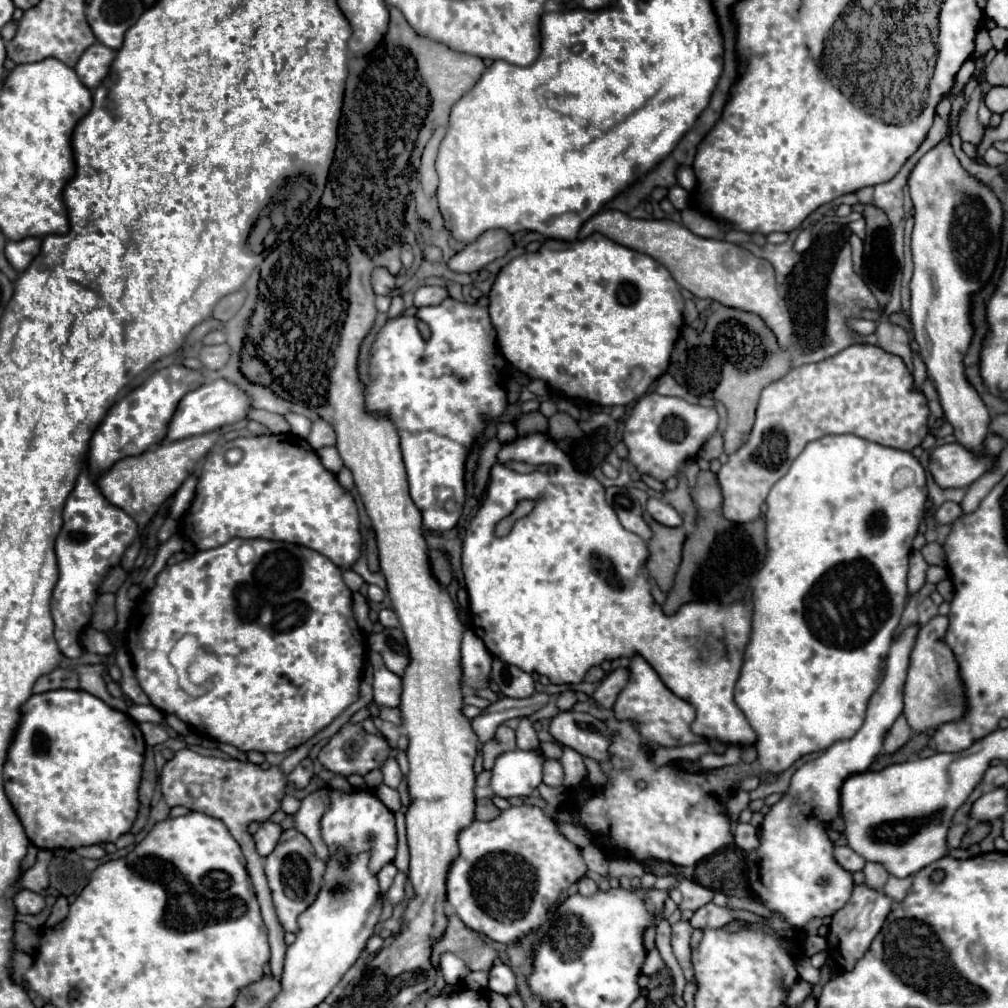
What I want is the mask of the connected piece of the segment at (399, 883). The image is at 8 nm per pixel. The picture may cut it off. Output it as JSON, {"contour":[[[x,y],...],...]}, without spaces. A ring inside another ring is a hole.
{"contour":[[[400,871],[400,873],[394,877],[392,887],[386,891],[386,899],[392,903],[392,907],[396,907],[396,905],[402,901],[402,897],[404,897],[404,883],[406,883],[406,873]]]}

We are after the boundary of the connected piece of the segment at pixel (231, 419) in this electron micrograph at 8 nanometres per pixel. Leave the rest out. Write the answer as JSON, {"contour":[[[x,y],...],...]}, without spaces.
{"contour":[[[216,379],[216,381],[204,383],[198,389],[184,395],[184,399],[180,401],[180,405],[174,413],[174,419],[168,427],[168,439],[178,441],[178,439],[192,437],[192,435],[204,435],[204,433],[216,431],[226,425],[234,425],[234,423],[246,419],[250,411],[252,411],[252,399],[232,381]]]}

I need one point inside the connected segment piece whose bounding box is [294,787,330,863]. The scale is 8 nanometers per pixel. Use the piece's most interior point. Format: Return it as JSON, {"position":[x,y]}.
{"position":[307,819]}

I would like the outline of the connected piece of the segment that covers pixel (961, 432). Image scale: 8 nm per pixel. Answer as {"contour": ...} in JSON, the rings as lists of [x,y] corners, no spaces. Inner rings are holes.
{"contour":[[[950,131],[918,161],[910,173],[908,187],[914,203],[914,229],[910,241],[914,259],[914,275],[910,279],[910,319],[914,339],[920,347],[920,357],[926,363],[928,377],[938,391],[944,417],[954,427],[956,441],[972,451],[982,451],[990,413],[978,391],[966,379],[964,357],[974,335],[970,299],[988,285],[996,269],[1002,245],[1004,209],[992,187],[980,183],[960,165],[950,145]]]}

